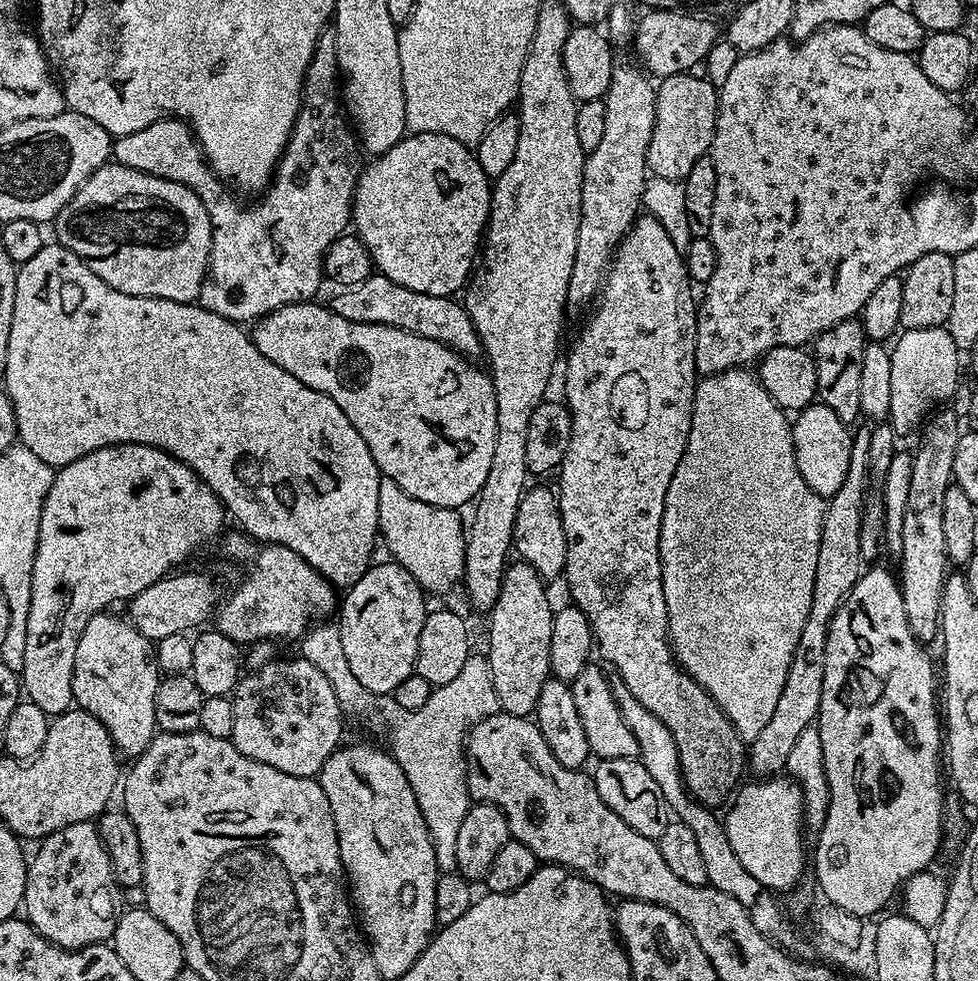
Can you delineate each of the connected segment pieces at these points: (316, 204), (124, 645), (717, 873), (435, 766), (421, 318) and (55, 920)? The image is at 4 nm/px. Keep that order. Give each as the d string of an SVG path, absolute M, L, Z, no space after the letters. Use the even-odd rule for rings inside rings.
M332 30L318 38L316 53L304 76L304 95L300 97L300 112L288 147L257 204L247 208L232 197L233 189L213 172L200 143L183 120L156 120L150 126L115 137L112 145L115 163L178 182L198 194L206 214L210 214L212 227L212 253L198 303L237 322L255 322L282 306L302 304L315 297L312 295L319 290L320 280L325 279L326 250L334 238L345 235L352 219L356 179L362 171L359 155L357 137L342 107L342 73Z
M105 610L90 618L86 626L80 629L80 637L74 646L72 663L72 698L75 707L94 714L102 726L112 736L116 751L121 757L135 758L140 756L150 746L157 734L156 719L154 718L154 694L158 694L158 686L162 679L160 667L156 665L156 650L153 641L147 640L133 626L131 620L123 615L111 616L111 611Z
M619 678L612 680L612 693L618 702L622 722L626 722L626 726L630 726L630 734L634 734L634 738L638 742L640 764L646 766L650 778L654 778L654 782L658 782L658 790L662 790L662 798L666 798L675 819L690 826L691 832L694 833L694 838L698 841L698 850L702 853L702 863L706 865L708 884L722 890L722 894L730 894L730 898L742 902L744 908L752 908L754 902L758 902L758 898L762 894L758 878L754 878L746 871L746 866L742 866L742 862L738 862L738 854L734 854L734 850L730 846L730 838L726 838L723 819L719 815L716 817L717 813L713 809L704 807L688 793L688 787L684 784L682 770L678 762L678 746L674 746L674 734L670 734L670 730L666 730L666 726L662 726L662 718L654 718L654 714L650 714L650 710L646 710L646 706L642 706L642 702L638 702L638 698L634 698L634 694L630 694L630 690L626 690L626 686Z
M332 622L313 623L302 637L303 643L312 647L312 664L318 666L326 682L330 682L334 698L338 698L340 711L345 717L369 720L372 724L381 724L388 731L387 747L402 766L414 790L418 810L422 810L426 830L432 839L437 869L444 874L455 873L458 829L462 827L462 818L466 818L470 807L466 733L482 717L501 711L487 659L483 655L469 655L466 666L458 670L454 682L433 687L430 698L426 698L426 706L407 712L396 705L391 695L366 690L366 686L362 686L362 682L350 674L339 627L335 623L328 623Z
M379 274L367 276L352 288L337 293L330 301L330 307L334 314L338 314L338 318L346 318L350 322L401 328L422 338L442 342L447 348L454 349L465 358L476 358L481 355L478 330L474 330L474 322L470 322L470 314L465 310L463 303L455 299L434 294L418 294L418 290L406 290L406 286L390 282L390 278Z
M84 821L75 823L71 826L63 827L62 830L55 831L54 834L44 837L39 843L39 848L29 861L26 878L26 890L24 891L24 902L22 905L25 919L38 934L42 934L42 938L46 938L51 944L57 944L59 948L85 948L91 944L103 944L111 941L120 915L124 911L123 893L113 874L112 860L109 858L107 850L103 842L101 842L99 827L93 821Z

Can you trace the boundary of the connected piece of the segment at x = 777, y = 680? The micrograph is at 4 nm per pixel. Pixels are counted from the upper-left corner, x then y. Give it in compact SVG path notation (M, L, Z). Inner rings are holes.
M729 370L715 373L711 378L704 378L696 385L696 402L694 405L694 419L690 426L688 445L682 454L682 462L678 462L678 470L674 470L674 478L670 490L666 490L666 506L662 514L662 526L660 527L660 561L662 562L662 590L666 594L666 610L668 611L668 639L672 646L672 655L675 656L677 664L684 669L688 675L693 676L697 682L714 698L714 702L724 711L726 718L736 728L740 739L750 742L759 734L764 726L770 722L770 716L774 714L774 708L778 706L778 698L782 695L782 686L786 686L786 674L790 670L790 658L794 658L794 646L798 646L798 638L802 634L802 626L806 626L806 614L808 613L808 602L814 594L814 574L816 573L816 548L822 542L822 522L824 521L824 509L826 500L823 495L806 486L806 478L798 470L798 462L792 457L794 442L792 441L792 425L784 424L785 413L777 409L774 398L770 398L767 390L760 386L759 375L748 373L748 370Z

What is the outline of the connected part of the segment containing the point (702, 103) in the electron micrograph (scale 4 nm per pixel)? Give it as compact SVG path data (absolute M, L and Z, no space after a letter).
M686 72L665 76L655 85L656 117L654 130L650 134L648 147L648 172L652 176L661 176L671 180L687 181L687 176L696 168L700 159L709 155L716 129L716 101L718 88L707 78L692 77Z

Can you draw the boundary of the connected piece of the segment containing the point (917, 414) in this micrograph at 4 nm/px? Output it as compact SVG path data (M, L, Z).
M947 327L903 329L893 341L890 368L890 410L888 422L897 437L912 433L944 401L949 401L960 383L960 351Z

